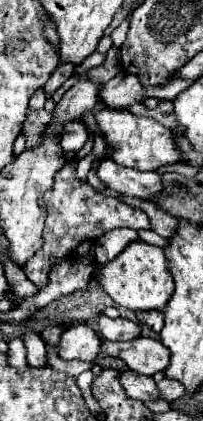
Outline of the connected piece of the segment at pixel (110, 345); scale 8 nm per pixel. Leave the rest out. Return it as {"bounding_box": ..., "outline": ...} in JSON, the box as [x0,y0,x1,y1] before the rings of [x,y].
{"bounding_box":[97,338,169,376],"outline":[[[135,338],[127,342],[111,342],[103,340],[97,360],[119,356],[133,372],[143,376],[153,376],[155,372],[161,372],[169,366],[169,348],[163,346],[161,340],[155,338]]]}

